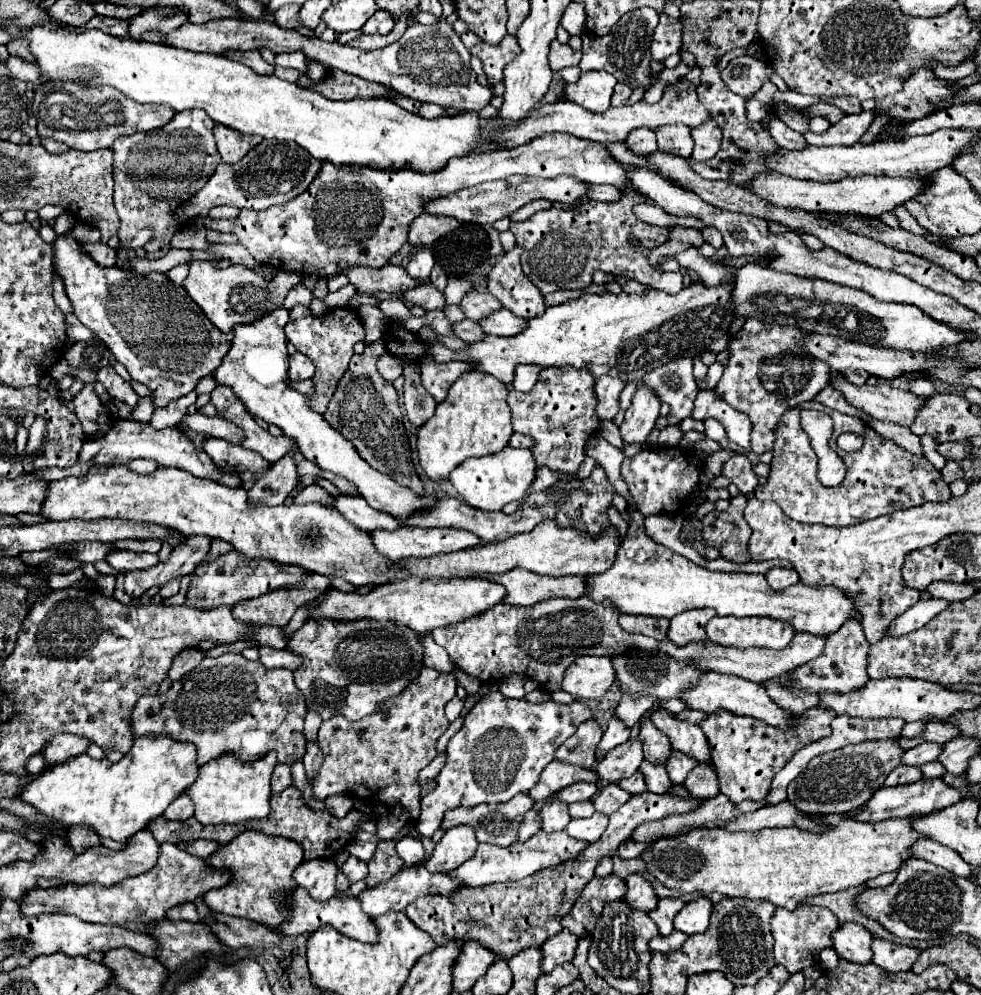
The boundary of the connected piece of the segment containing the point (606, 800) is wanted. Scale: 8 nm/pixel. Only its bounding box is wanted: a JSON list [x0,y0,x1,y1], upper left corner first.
[594,784,630,814]

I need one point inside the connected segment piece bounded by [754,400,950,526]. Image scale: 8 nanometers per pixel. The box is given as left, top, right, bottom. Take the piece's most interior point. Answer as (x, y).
(881, 477)

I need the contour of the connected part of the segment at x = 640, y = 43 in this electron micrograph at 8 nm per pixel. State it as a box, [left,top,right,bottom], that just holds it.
[580,8,658,90]

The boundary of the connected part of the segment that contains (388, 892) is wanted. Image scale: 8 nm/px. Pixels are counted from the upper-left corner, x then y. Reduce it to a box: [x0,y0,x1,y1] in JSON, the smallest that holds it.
[356,866,462,918]

